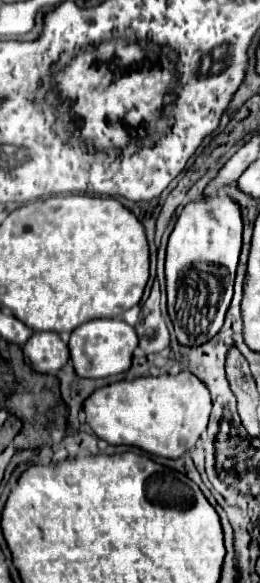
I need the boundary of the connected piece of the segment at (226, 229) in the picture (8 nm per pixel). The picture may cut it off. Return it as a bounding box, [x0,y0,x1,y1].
[166,198,242,346]

